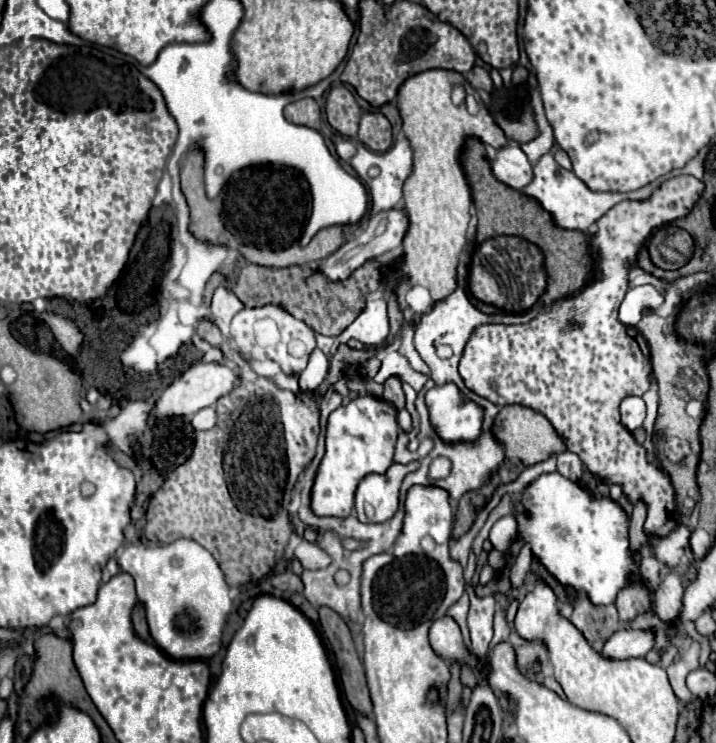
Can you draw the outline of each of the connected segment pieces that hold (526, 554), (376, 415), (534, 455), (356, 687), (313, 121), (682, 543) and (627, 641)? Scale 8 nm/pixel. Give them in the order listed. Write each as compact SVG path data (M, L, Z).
M522 546L520 554L516 556L512 568L510 568L509 578L512 580L512 588L520 588L528 570L530 570L530 564L532 564L532 552L528 546Z
M360 394L348 404L336 408L328 416L326 454L314 476L310 492L310 508L316 516L348 518L354 508L354 492L366 474L384 474L392 464L394 444L398 436L396 408L380 398Z
M508 404L508 406L500 408L494 424L496 424L494 434L504 444L504 452L506 452L506 458L504 458L504 462L500 466L500 482L502 484L514 480L526 466L542 462L548 456L560 454L560 452L566 450L564 438L554 430L550 420L544 414L540 414L540 412L532 410L532 408L518 406L518 404Z
M320 606L318 614L320 614L322 632L328 638L340 668L340 684L342 684L342 692L346 700L354 706L358 714L370 716L372 702L370 702L370 694L366 686L364 666L356 654L352 634L346 622L340 618L340 614L336 614L332 608L326 608L326 606Z
M304 98L298 102L290 102L284 108L284 116L288 122L294 124L304 124L304 126L320 126L322 124L322 114L318 108L318 102L314 98Z
M680 524L672 534L660 538L660 542L656 546L650 546L650 552L664 564L668 566L676 566L680 562L680 558L684 556L684 550L690 546L690 530Z
M618 630L612 638L606 640L602 648L602 656L610 660L628 660L628 658L642 658L654 646L654 638L650 632L640 630Z

